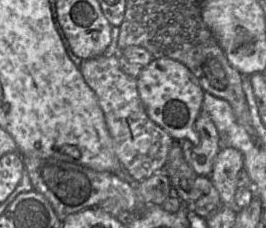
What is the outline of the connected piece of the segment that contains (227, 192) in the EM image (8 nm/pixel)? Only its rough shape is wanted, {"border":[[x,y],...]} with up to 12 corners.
{"border":[[232,147],[217,153],[210,180],[224,206],[238,209],[237,175],[242,153]]}

